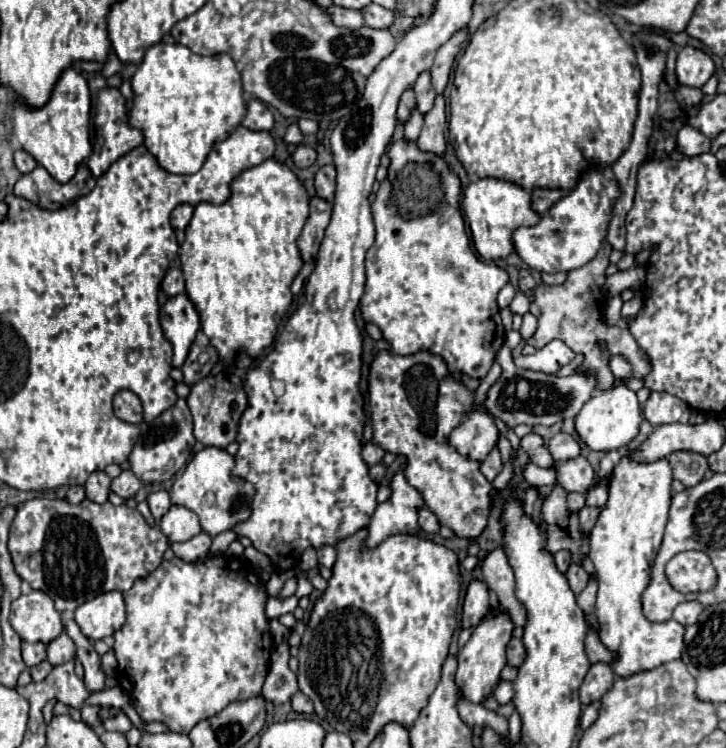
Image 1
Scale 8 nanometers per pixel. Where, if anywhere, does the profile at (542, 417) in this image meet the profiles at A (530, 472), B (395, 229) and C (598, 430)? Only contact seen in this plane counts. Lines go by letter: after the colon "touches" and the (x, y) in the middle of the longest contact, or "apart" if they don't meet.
A: apart
B: touches (498, 351)
C: touches (585, 404)

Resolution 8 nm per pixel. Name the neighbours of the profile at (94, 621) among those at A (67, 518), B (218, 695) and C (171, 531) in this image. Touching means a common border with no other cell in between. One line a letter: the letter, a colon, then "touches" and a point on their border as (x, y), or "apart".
A: touches (97, 596)
B: touches (125, 615)
C: apart

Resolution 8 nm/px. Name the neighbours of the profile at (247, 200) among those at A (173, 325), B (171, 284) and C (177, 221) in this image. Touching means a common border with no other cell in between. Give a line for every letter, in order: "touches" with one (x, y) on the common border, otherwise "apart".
A: touches (196, 309)
B: touches (183, 277)
C: touches (191, 217)

